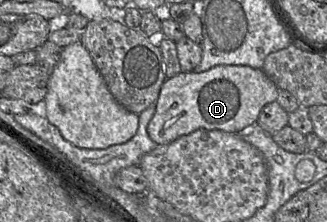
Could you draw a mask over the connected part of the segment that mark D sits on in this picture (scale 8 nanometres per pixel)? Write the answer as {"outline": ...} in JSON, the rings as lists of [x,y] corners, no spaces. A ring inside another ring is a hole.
{"outline":[[[217,65],[201,73],[181,72],[166,78],[156,109],[147,125],[149,137],[158,145],[168,144],[197,129],[239,134],[256,125],[261,109],[277,100],[279,88],[263,72],[244,65]]]}

